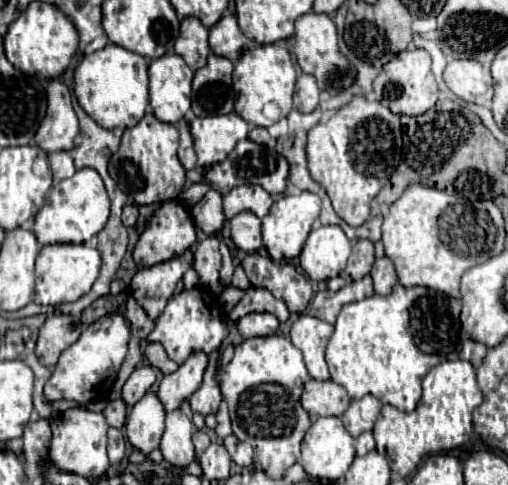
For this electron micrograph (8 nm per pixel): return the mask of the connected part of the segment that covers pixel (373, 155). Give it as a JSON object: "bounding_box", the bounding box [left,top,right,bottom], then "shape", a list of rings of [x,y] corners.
{"bounding_box":[307,97,401,227],"shape":[[[355,97],[353,103],[337,111],[327,123],[317,123],[309,131],[307,161],[311,177],[325,187],[335,213],[351,227],[359,227],[369,217],[373,197],[401,161],[399,117],[381,103]]]}

